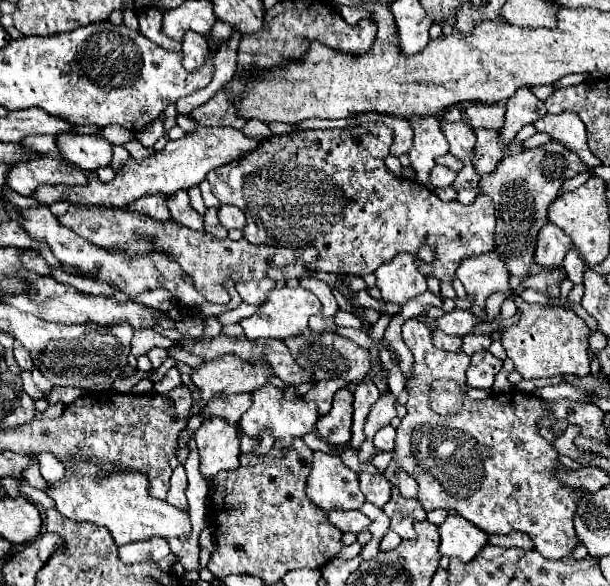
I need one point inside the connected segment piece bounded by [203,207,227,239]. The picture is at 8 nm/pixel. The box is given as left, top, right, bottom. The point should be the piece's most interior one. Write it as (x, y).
(212, 225)

